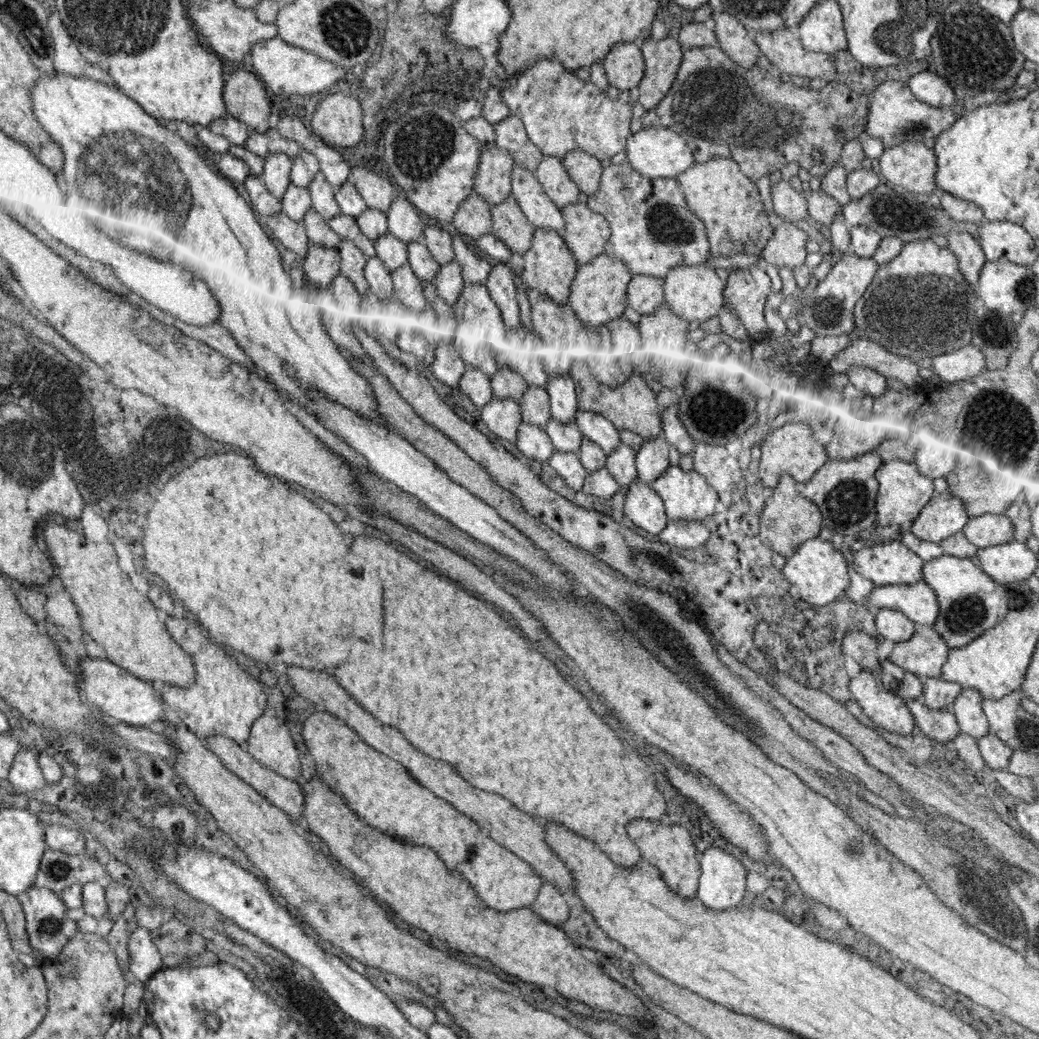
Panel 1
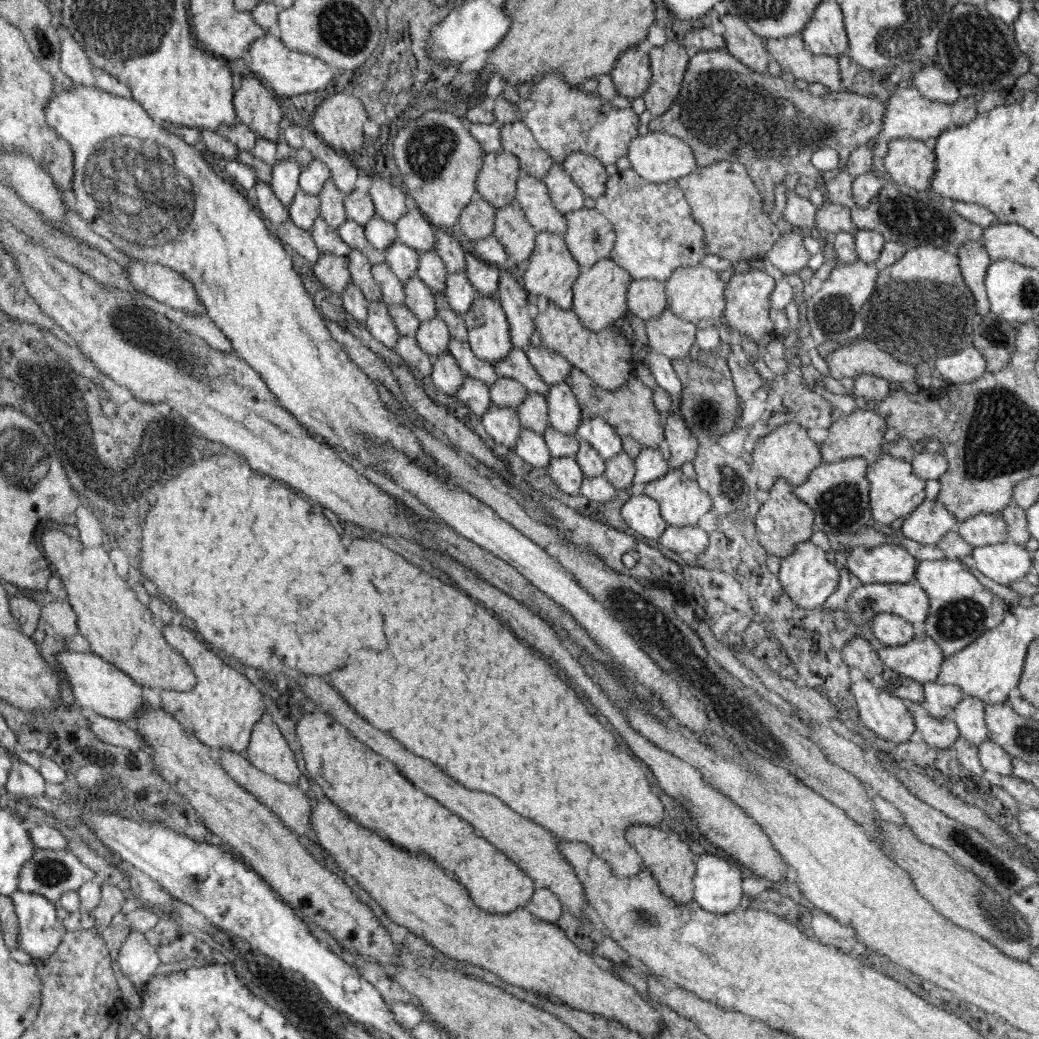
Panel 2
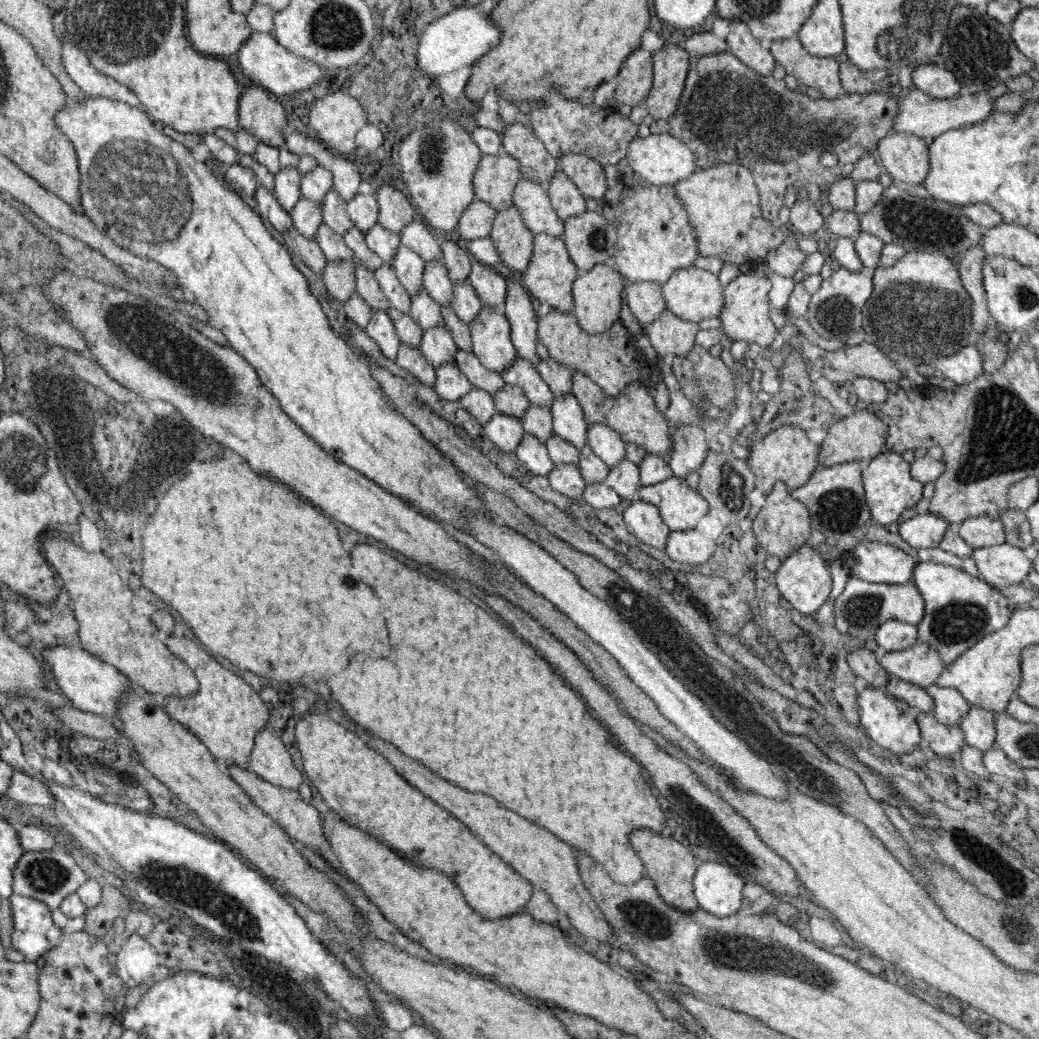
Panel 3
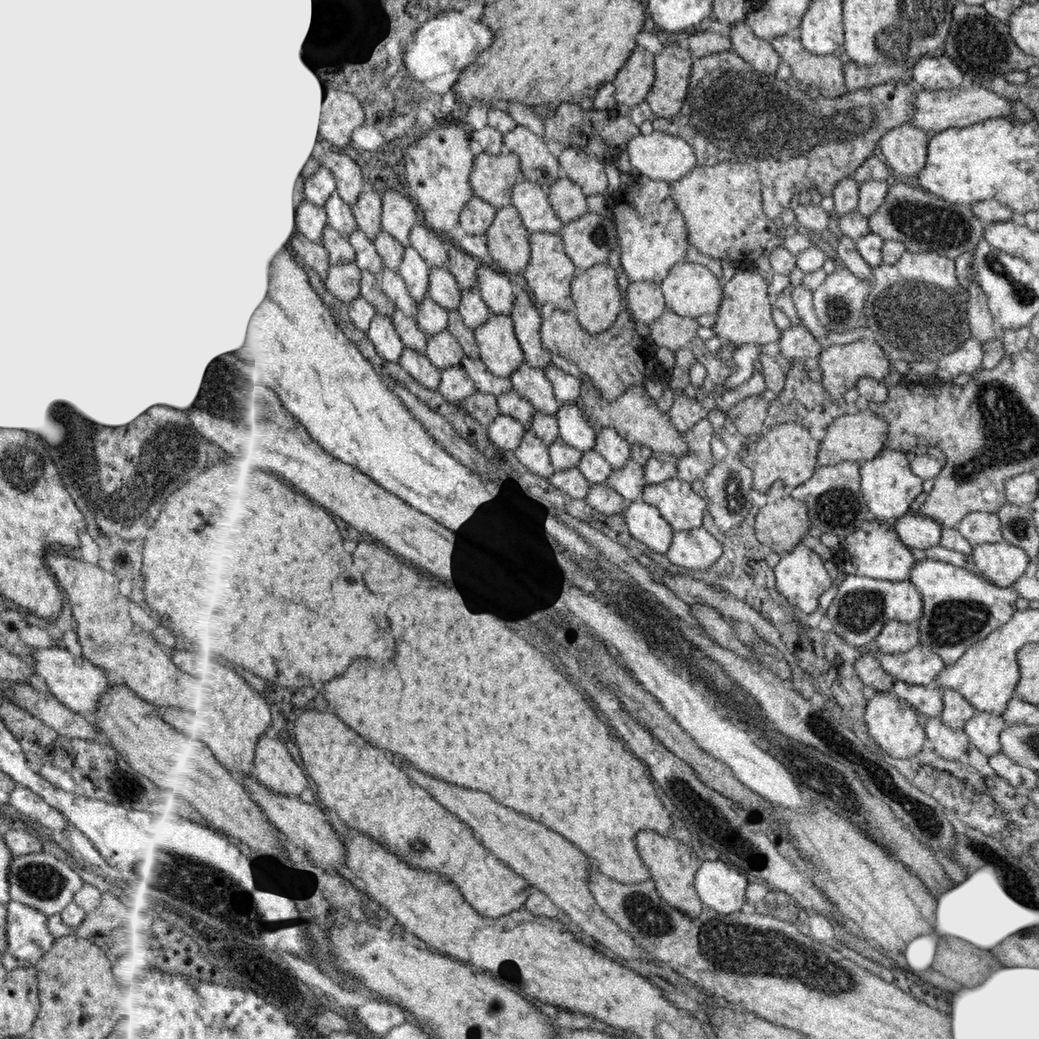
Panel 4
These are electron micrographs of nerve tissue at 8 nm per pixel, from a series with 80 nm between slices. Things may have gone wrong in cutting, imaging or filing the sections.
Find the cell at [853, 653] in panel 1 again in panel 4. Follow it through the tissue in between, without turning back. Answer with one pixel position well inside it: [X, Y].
[869, 670]

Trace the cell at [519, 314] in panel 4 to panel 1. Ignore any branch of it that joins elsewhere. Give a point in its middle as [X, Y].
[501, 287]

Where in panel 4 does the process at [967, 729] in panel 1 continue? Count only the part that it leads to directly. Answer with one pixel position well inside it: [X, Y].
[984, 730]

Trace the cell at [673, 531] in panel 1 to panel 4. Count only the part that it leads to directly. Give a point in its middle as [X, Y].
[696, 550]

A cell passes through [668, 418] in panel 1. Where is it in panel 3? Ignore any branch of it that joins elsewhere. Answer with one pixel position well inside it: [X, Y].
[690, 448]

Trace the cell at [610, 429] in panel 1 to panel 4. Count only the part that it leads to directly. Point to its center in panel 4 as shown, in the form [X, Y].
[612, 446]

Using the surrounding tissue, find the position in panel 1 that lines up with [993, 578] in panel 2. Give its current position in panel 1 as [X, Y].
[998, 579]

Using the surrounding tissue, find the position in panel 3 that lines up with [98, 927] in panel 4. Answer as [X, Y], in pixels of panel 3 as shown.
[99, 922]

